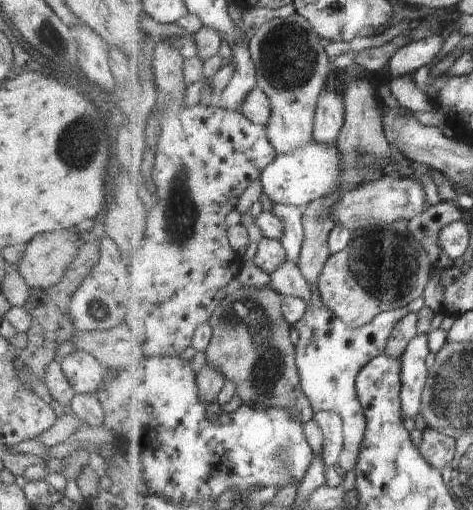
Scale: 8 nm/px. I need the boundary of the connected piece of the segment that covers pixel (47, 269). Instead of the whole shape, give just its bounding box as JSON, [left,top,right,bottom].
[16,230,82,289]

